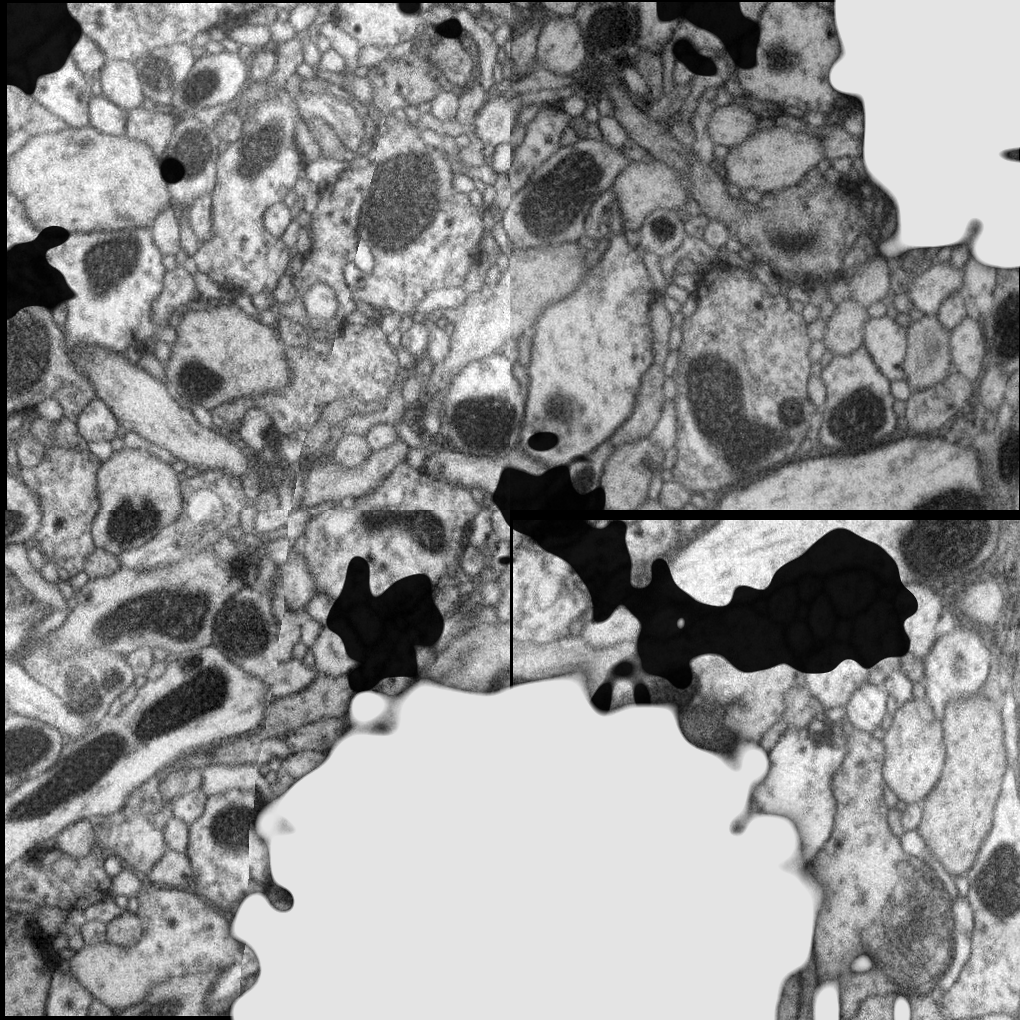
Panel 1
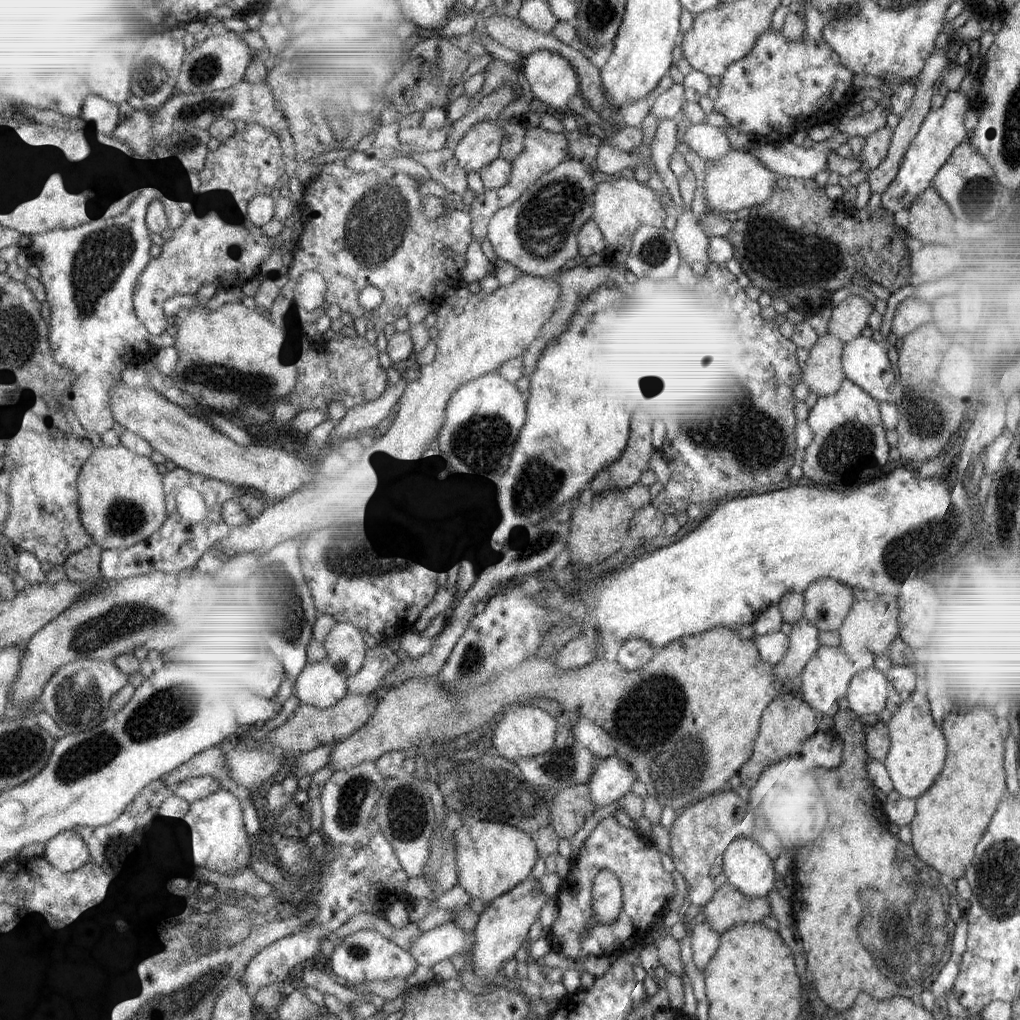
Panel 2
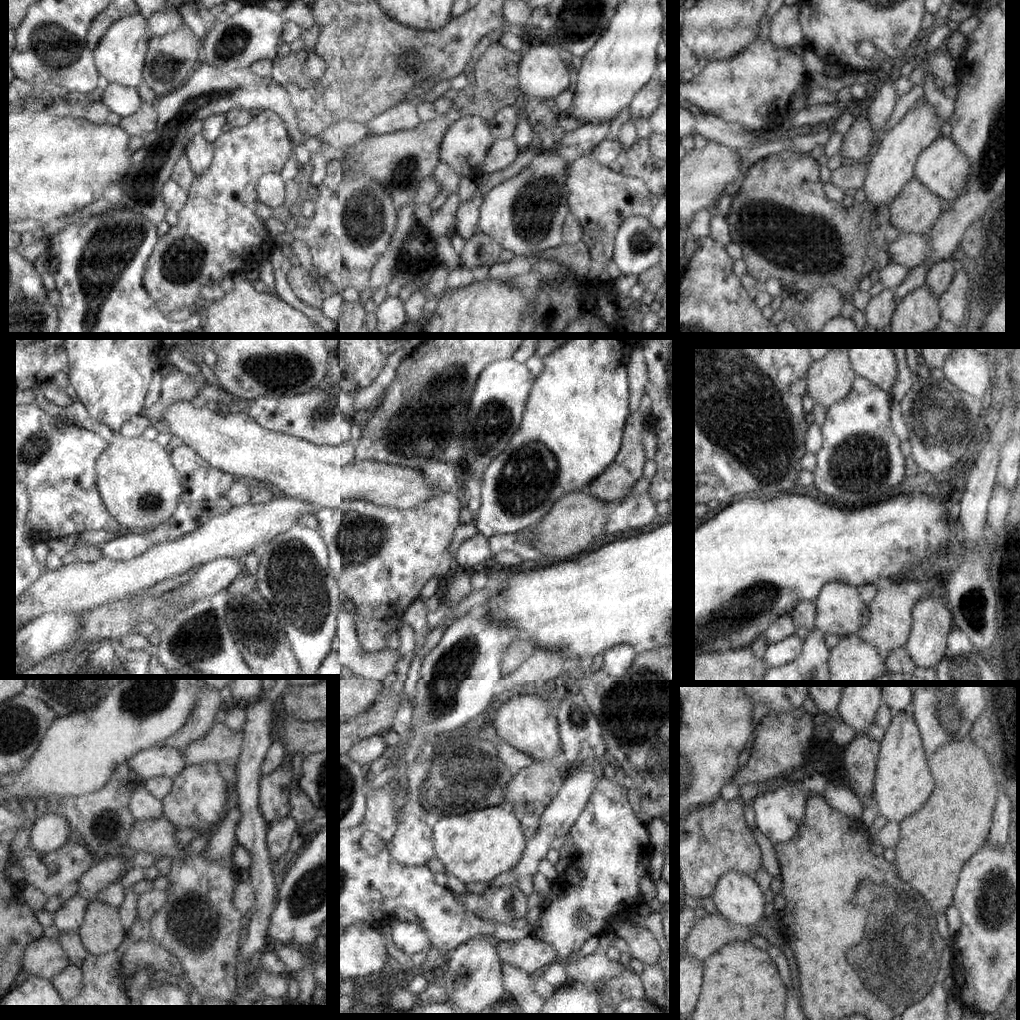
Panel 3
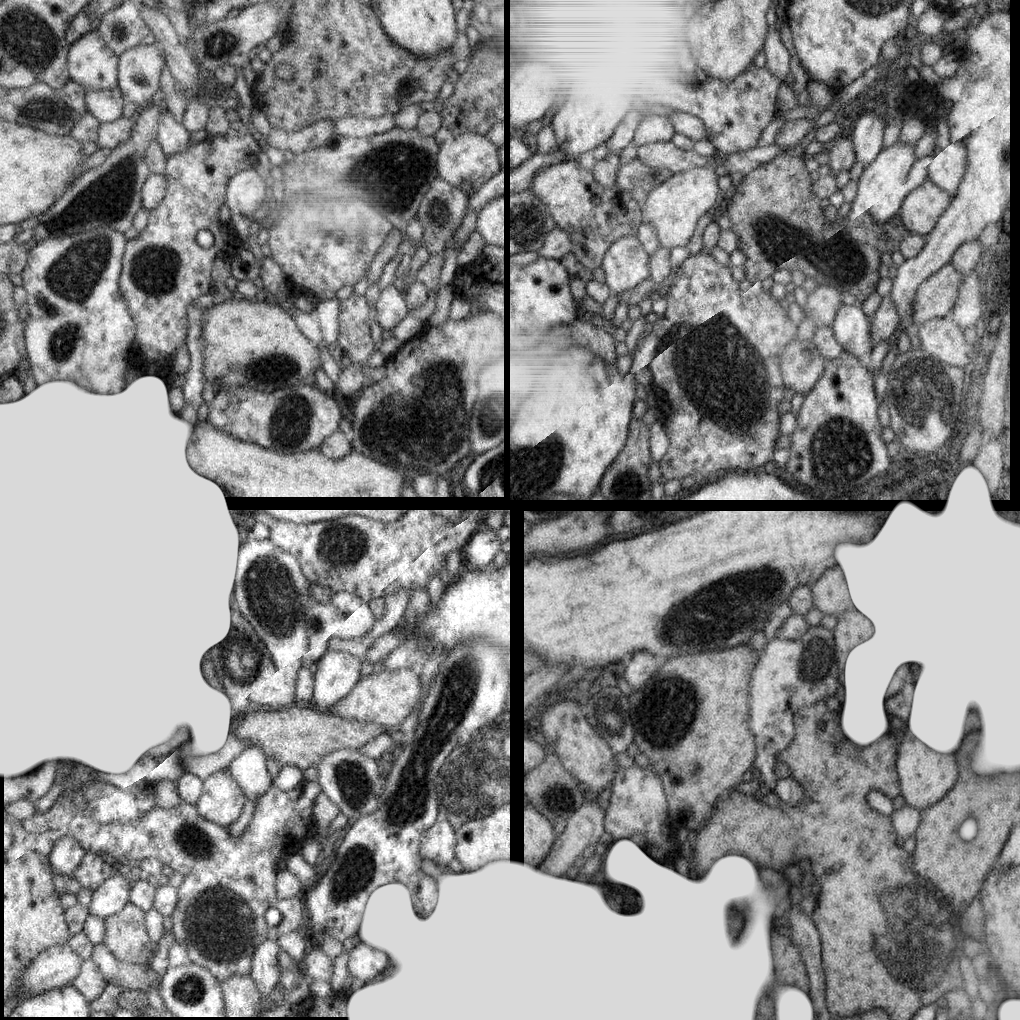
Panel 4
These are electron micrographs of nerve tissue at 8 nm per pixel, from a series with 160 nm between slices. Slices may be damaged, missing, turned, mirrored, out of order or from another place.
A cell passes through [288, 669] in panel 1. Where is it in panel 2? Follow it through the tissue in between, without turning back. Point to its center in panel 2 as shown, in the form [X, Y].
[250, 708]

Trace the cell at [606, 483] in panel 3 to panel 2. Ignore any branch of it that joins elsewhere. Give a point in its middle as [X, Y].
[625, 472]

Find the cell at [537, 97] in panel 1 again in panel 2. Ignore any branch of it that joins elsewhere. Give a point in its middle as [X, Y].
[482, 145]

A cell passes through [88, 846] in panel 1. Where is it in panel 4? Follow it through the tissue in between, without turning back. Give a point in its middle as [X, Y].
[67, 857]

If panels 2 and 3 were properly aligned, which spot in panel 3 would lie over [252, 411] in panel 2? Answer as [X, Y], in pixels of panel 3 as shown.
[272, 396]

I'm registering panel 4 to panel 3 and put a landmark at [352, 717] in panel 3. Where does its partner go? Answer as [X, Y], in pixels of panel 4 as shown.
[378, 714]

